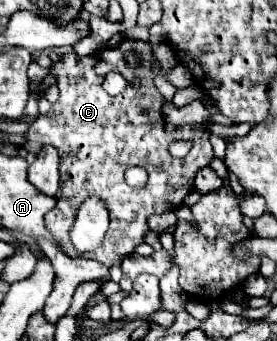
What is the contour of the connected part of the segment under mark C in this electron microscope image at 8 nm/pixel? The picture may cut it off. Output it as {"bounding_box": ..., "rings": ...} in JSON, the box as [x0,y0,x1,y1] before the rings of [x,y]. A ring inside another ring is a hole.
{"bounding_box":[25,41,213,267],"rings":[[[123,41],[119,47],[113,47],[113,49],[99,49],[97,53],[93,55],[87,55],[87,57],[79,57],[77,53],[65,53],[61,55],[59,61],[53,61],[51,63],[51,75],[55,77],[57,81],[57,87],[59,87],[59,99],[51,105],[49,113],[45,115],[39,115],[35,119],[35,125],[29,125],[27,129],[27,143],[25,143],[25,149],[29,153],[33,151],[39,151],[41,147],[45,145],[53,145],[57,147],[59,155],[65,155],[63,163],[61,163],[61,177],[69,179],[69,181],[89,181],[89,187],[93,187],[93,195],[101,197],[107,205],[110,213],[110,223],[107,234],[104,238],[103,245],[97,248],[93,253],[79,253],[70,242],[67,237],[67,227],[59,227],[59,223],[65,223],[65,221],[59,221],[59,219],[65,219],[69,217],[67,209],[73,209],[73,205],[65,205],[65,207],[59,207],[57,205],[54,209],[49,211],[45,218],[45,225],[51,235],[61,243],[61,249],[67,253],[70,258],[76,258],[78,256],[88,259],[95,259],[103,263],[107,267],[113,267],[113,265],[121,265],[123,257],[135,253],[135,249],[145,241],[145,235],[151,231],[149,229],[149,223],[147,219],[151,215],[161,215],[165,211],[175,211],[179,209],[179,205],[183,205],[183,199],[193,191],[193,179],[195,179],[195,139],[199,141],[199,137],[203,137],[207,141],[207,165],[211,163],[213,159],[213,147],[209,143],[209,133],[205,131],[197,131],[199,127],[193,125],[191,129],[189,127],[179,127],[175,135],[167,135],[165,133],[165,121],[163,121],[163,101],[165,97],[159,93],[159,89],[155,87],[153,83],[153,45],[149,45],[149,55],[145,55],[145,75],[143,75],[143,85],[139,89],[133,89],[131,81],[135,79],[135,73],[131,69],[127,69],[125,61],[123,61],[123,53],[131,49],[131,41]],[[109,71],[119,71],[125,79],[127,79],[127,89],[121,93],[121,95],[109,95],[103,91],[103,79]],[[191,135],[191,149],[185,157],[173,157],[169,153],[169,145],[173,141],[179,141],[183,137],[189,137]],[[75,159],[81,159],[83,167],[79,167],[77,173],[73,173],[71,165]],[[129,167],[143,167],[149,175],[145,187],[137,189],[137,187],[129,187],[125,183],[125,171]]]}

